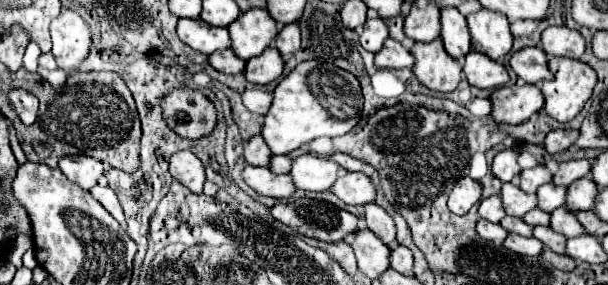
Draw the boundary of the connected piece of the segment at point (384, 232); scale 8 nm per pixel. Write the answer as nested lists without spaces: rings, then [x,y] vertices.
[[[366,204],[364,206],[366,212],[364,212],[364,220],[366,220],[366,226],[386,244],[394,242],[396,238],[396,226],[394,226],[394,220],[392,216],[380,208],[378,204]]]

